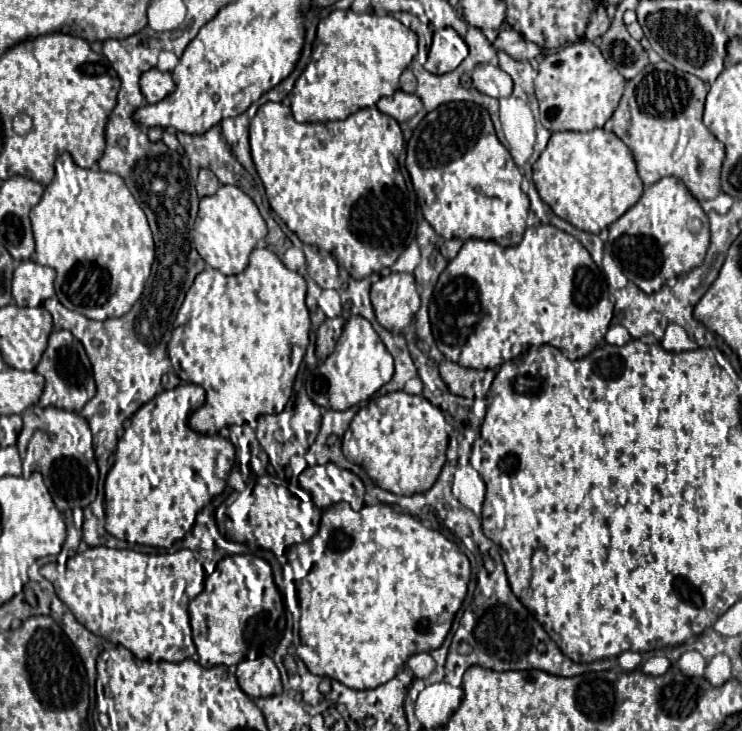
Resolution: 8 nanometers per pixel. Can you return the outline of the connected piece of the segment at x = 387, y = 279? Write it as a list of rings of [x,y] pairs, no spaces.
[[[392,272],[372,284],[372,308],[378,322],[390,332],[402,332],[420,308],[414,274]]]

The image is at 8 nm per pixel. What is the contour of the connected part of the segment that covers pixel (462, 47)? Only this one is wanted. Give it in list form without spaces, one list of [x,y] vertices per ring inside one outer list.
[[[444,28],[434,32],[432,48],[428,50],[428,62],[424,68],[432,74],[446,74],[460,66],[468,56],[468,46],[454,28]]]

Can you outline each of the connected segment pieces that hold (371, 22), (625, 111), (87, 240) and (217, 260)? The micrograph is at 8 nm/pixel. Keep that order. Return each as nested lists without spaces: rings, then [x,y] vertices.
[[[334,10],[317,26],[312,58],[296,80],[290,102],[296,122],[344,120],[398,90],[398,78],[418,52],[416,34],[394,16]]]
[[[664,60],[658,64],[648,64],[636,78],[626,82],[624,96],[610,118],[610,130],[632,150],[638,164],[638,176],[644,186],[650,186],[664,176],[674,176],[686,184],[686,188],[698,202],[716,198],[716,194],[720,192],[720,166],[724,162],[724,144],[716,140],[716,136],[712,136],[702,124],[706,94],[706,84],[700,78],[676,70]]]
[[[64,152],[58,156],[54,180],[46,186],[44,196],[32,208],[30,220],[36,240],[36,262],[56,270],[56,296],[68,310],[92,320],[106,320],[124,316],[134,306],[150,276],[154,240],[146,214],[118,174],[80,168],[72,156]]]
[[[222,186],[216,194],[200,200],[200,210],[194,222],[194,246],[202,260],[222,274],[240,274],[248,266],[250,252],[266,234],[266,222],[260,216],[254,200],[238,186]]]

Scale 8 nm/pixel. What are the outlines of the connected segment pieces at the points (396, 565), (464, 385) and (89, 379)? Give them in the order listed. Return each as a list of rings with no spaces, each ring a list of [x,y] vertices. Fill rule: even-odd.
[[[338,502],[332,504],[330,508],[326,508],[322,512],[322,522],[320,522],[320,530],[314,534],[312,540],[293,545],[287,549],[287,563],[282,567],[283,573],[283,597],[285,608],[292,616],[299,618],[293,621],[293,645],[296,648],[296,655],[302,658],[302,662],[306,664],[306,668],[312,674],[318,676],[326,676],[332,680],[338,680],[340,684],[354,688],[354,690],[368,690],[368,688],[376,688],[388,680],[392,680],[408,662],[408,658],[412,654],[420,654],[420,652],[432,652],[436,648],[442,646],[446,634],[452,628],[452,620],[454,614],[460,610],[464,598],[466,598],[466,590],[468,590],[468,582],[470,582],[470,560],[466,558],[466,554],[448,538],[444,538],[438,530],[426,528],[420,520],[416,520],[410,514],[398,512],[388,504],[374,504],[374,506],[364,506],[360,512],[354,512],[346,502]],[[448,614],[448,618],[444,622],[440,622],[440,616]]]
[[[442,360],[440,362],[440,376],[446,382],[448,390],[454,396],[464,396],[464,398],[474,398],[474,378],[476,378],[476,370],[472,368],[464,368],[452,360]]]
[[[52,330],[48,348],[46,348],[40,364],[36,366],[36,372],[46,378],[46,386],[40,396],[40,406],[56,406],[56,408],[74,412],[74,410],[82,410],[82,406],[88,400],[92,400],[96,394],[90,360],[84,352],[82,342],[76,340],[70,330]]]

